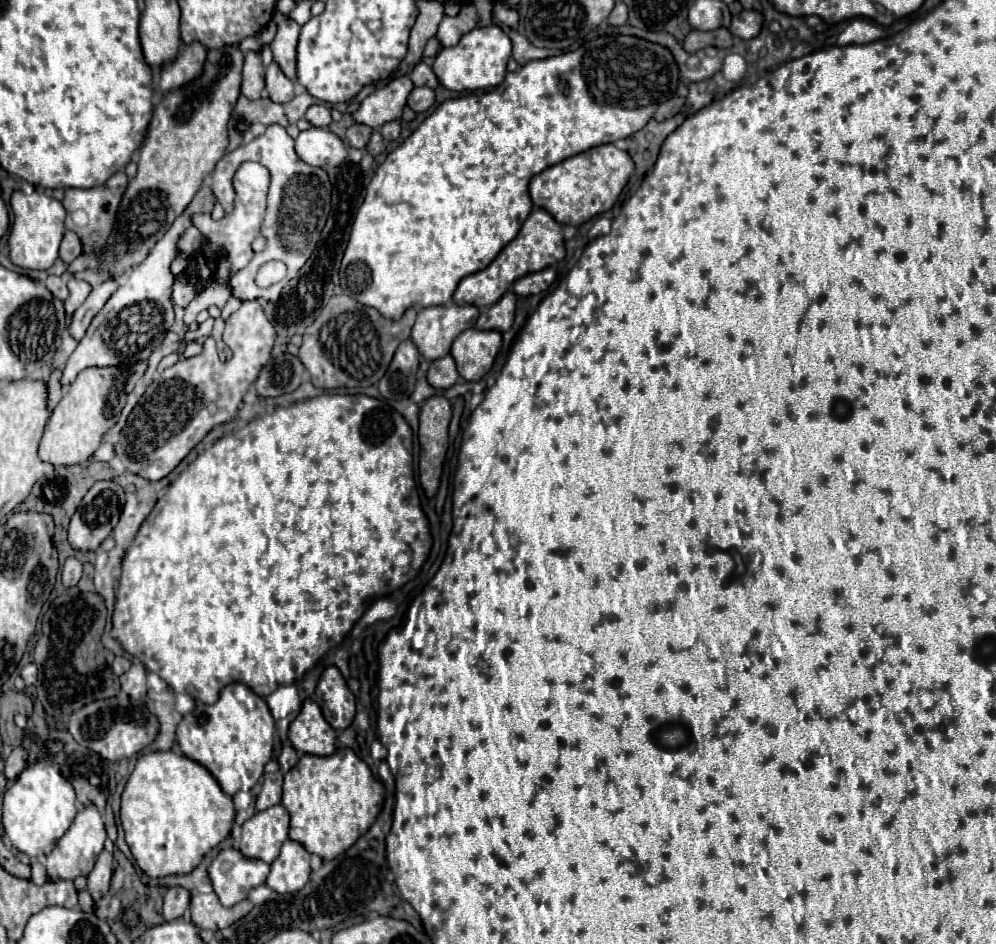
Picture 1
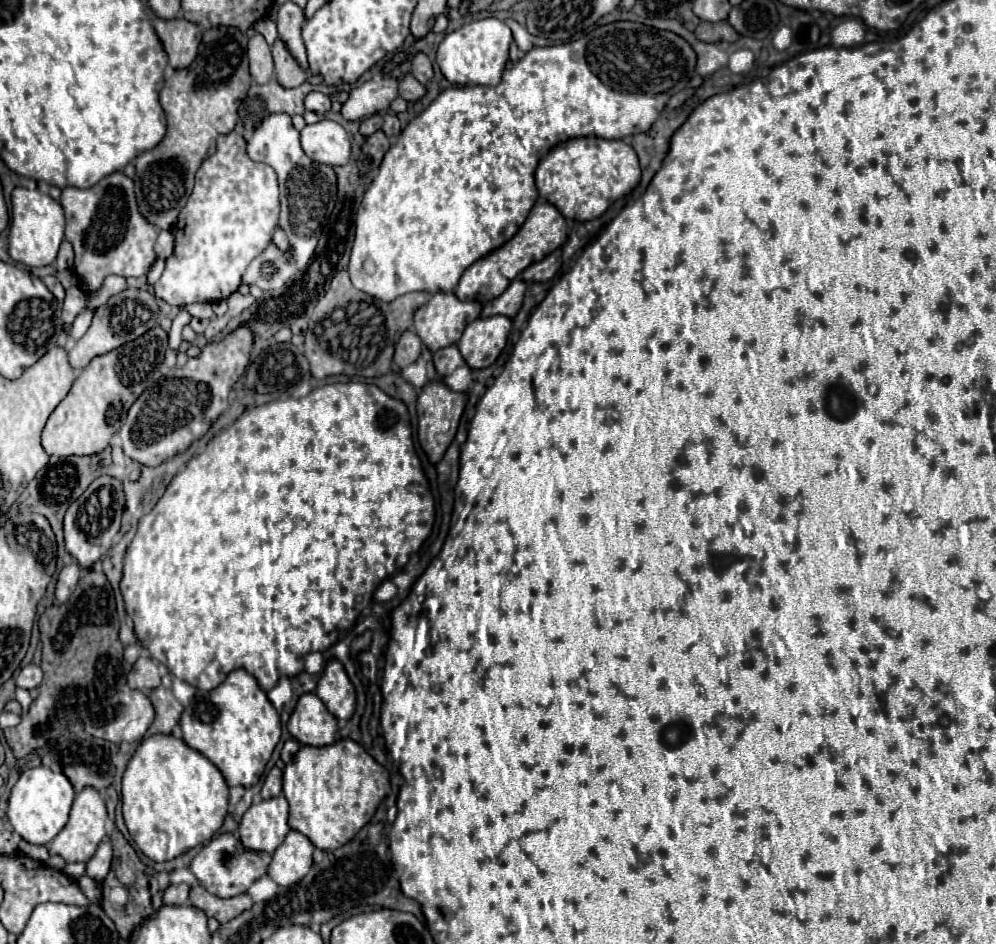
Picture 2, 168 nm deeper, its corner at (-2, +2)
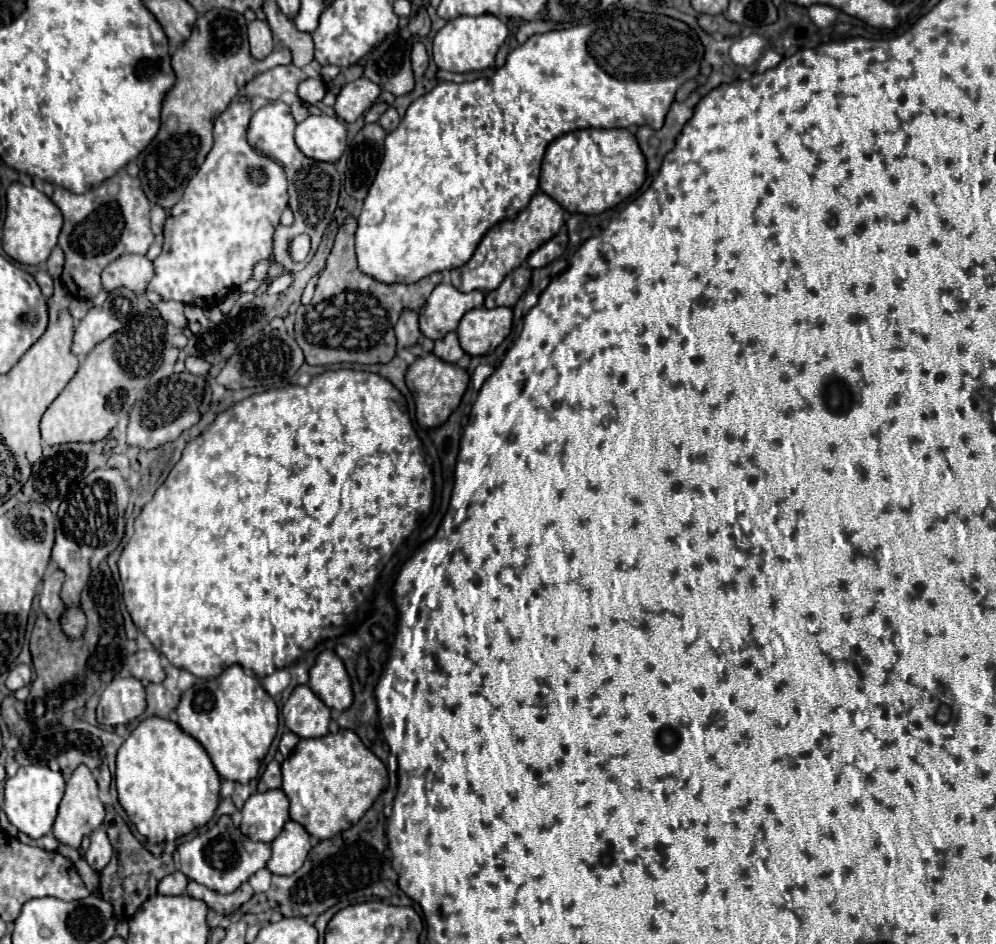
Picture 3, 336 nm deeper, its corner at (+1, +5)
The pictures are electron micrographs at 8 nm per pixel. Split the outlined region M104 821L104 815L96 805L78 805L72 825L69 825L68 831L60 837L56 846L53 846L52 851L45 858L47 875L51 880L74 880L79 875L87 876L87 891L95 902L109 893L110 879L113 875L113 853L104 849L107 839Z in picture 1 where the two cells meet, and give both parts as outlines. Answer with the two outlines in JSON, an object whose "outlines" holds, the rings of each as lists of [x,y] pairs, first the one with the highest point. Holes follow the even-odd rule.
{"outlines":[[[[78,805],[76,817],[73,818],[72,825],[69,825],[68,831],[60,837],[56,846],[45,858],[47,875],[51,880],[74,880],[76,877],[88,876],[88,873],[96,864],[97,857],[104,849],[104,843],[107,839],[104,815],[98,810],[96,805]]],[[[103,849],[97,857],[96,864],[87,876],[87,891],[94,901],[99,901],[101,897],[107,895],[110,889],[110,879],[112,879],[113,853]]]]}

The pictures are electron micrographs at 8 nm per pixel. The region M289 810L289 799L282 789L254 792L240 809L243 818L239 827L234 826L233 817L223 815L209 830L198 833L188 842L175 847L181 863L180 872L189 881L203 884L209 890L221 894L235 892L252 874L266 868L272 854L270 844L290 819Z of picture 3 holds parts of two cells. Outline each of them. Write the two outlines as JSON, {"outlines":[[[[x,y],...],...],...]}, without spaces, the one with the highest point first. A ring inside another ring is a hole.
{"outlines":[[[[282,789],[267,790],[267,792],[263,793],[256,791],[249,796],[249,799],[246,800],[240,809],[243,818],[238,828],[250,840],[262,841],[270,845],[273,839],[281,832],[283,825],[290,819],[289,810],[289,799],[287,799]]],[[[220,816],[217,823],[208,829],[175,847],[181,863],[180,872],[183,872],[189,881],[203,884],[203,887],[221,894],[230,894],[235,892],[243,882],[248,881],[252,874],[266,868],[272,854],[270,845],[244,836],[241,829],[234,826],[233,817]]]]}

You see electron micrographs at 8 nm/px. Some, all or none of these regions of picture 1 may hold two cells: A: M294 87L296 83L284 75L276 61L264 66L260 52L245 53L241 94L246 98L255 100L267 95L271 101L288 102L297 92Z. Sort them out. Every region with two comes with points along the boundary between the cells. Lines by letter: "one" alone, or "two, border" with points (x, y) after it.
A: two, border (265, 66), (263, 90), (265, 94)

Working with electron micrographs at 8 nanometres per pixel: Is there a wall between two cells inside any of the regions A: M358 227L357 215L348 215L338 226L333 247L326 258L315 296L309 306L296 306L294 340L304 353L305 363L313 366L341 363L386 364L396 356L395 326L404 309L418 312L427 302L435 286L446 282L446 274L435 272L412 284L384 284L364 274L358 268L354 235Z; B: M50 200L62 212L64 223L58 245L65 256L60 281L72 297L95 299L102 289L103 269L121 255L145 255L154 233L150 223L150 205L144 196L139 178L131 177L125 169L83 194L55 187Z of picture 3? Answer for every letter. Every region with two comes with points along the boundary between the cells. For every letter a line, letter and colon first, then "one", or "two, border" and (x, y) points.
A: one
B: one

